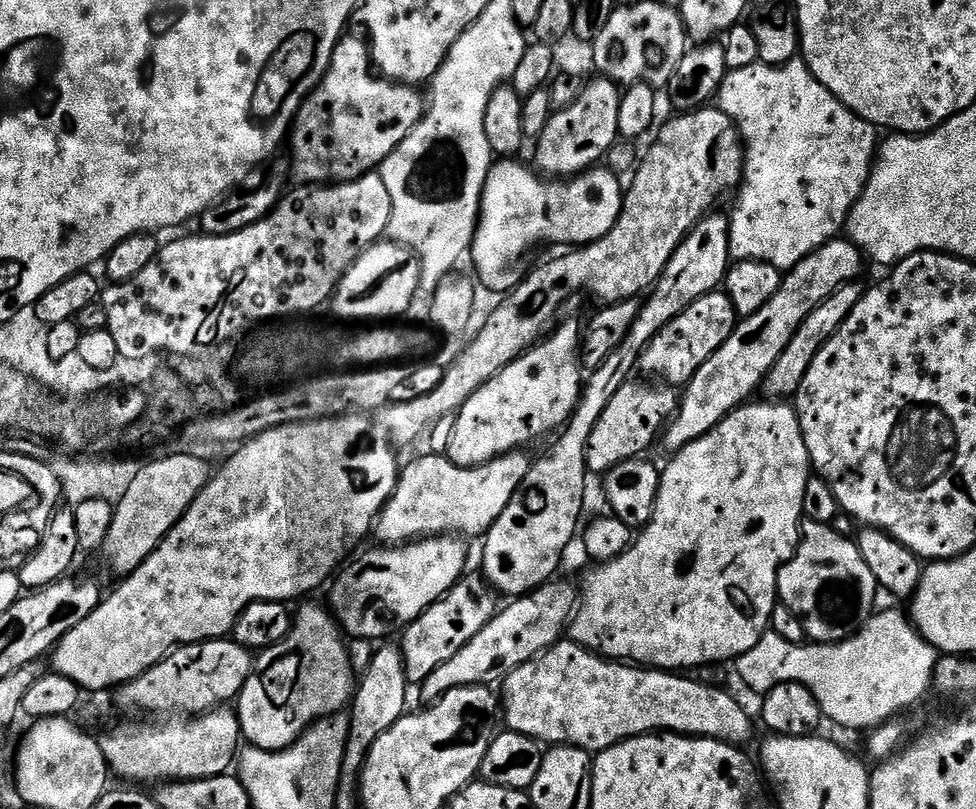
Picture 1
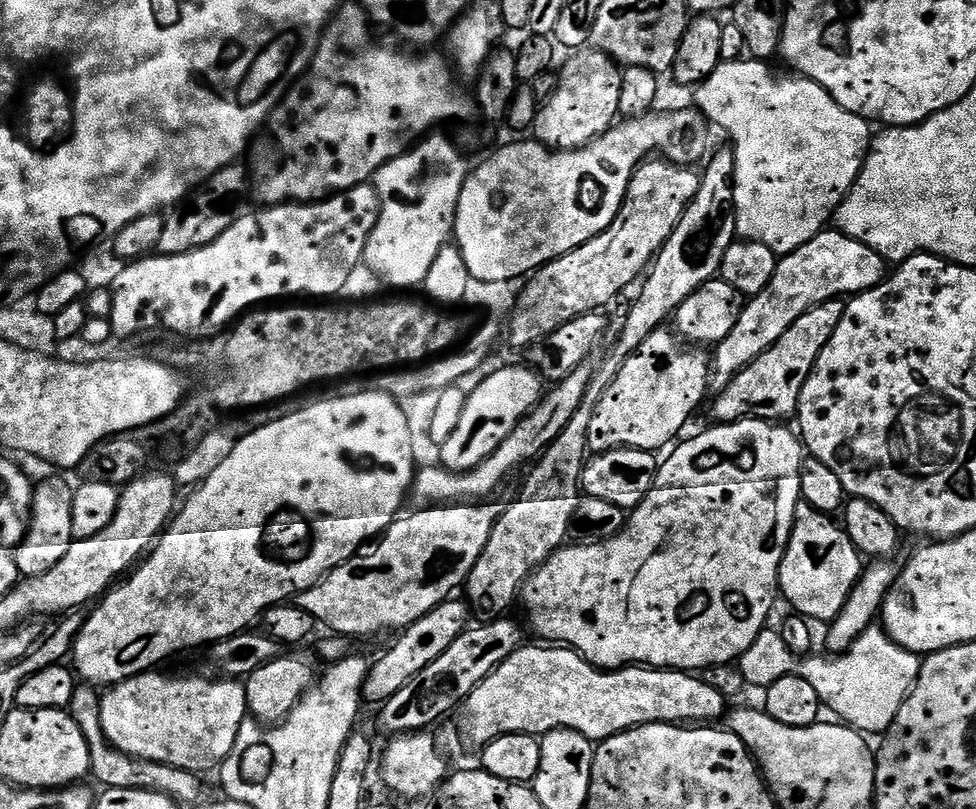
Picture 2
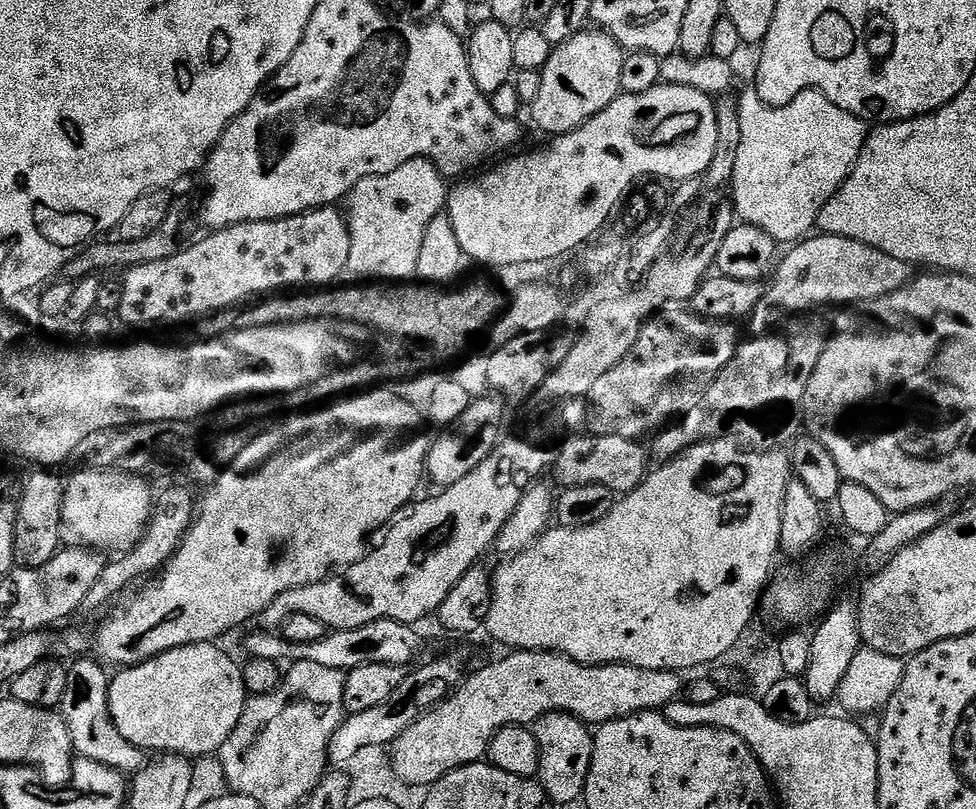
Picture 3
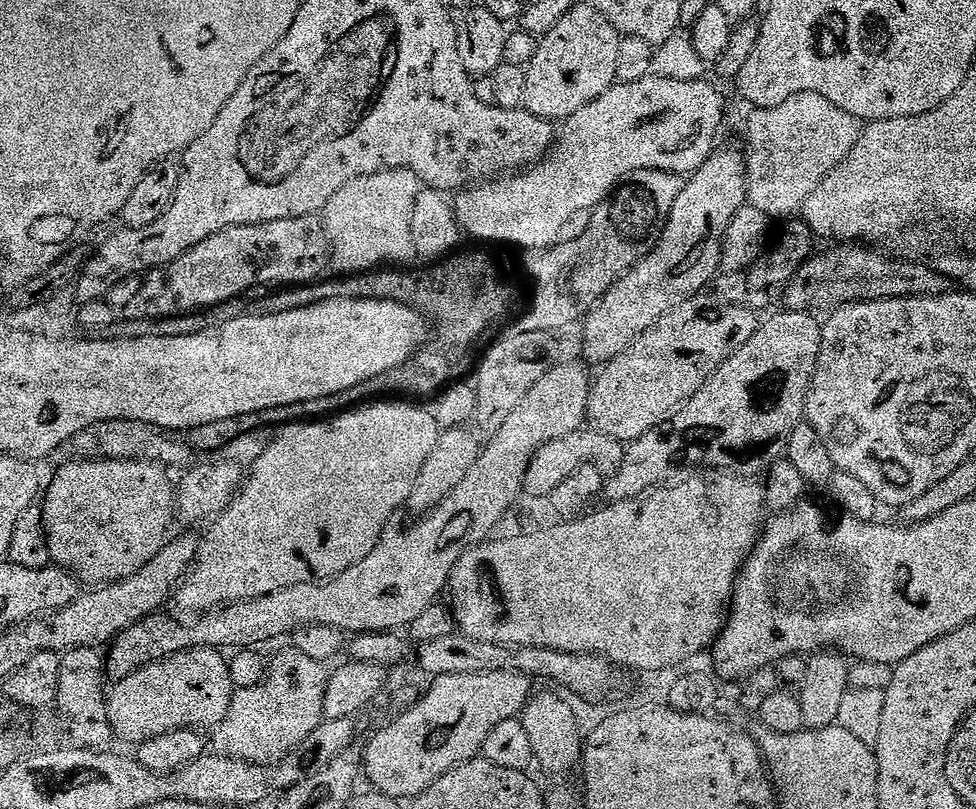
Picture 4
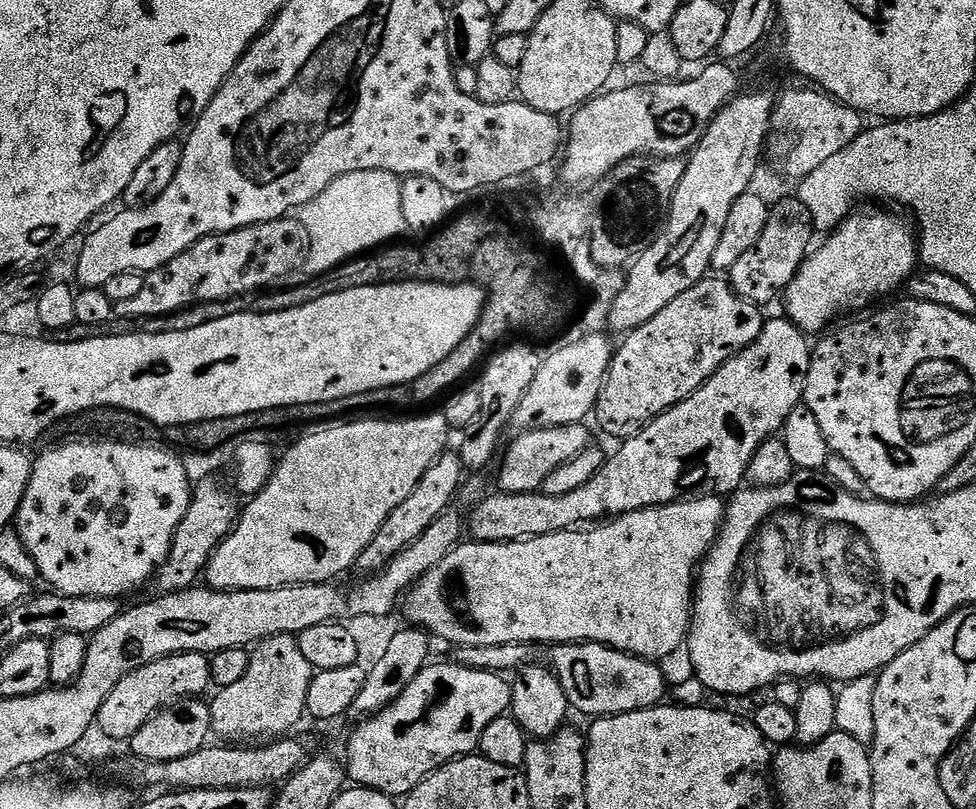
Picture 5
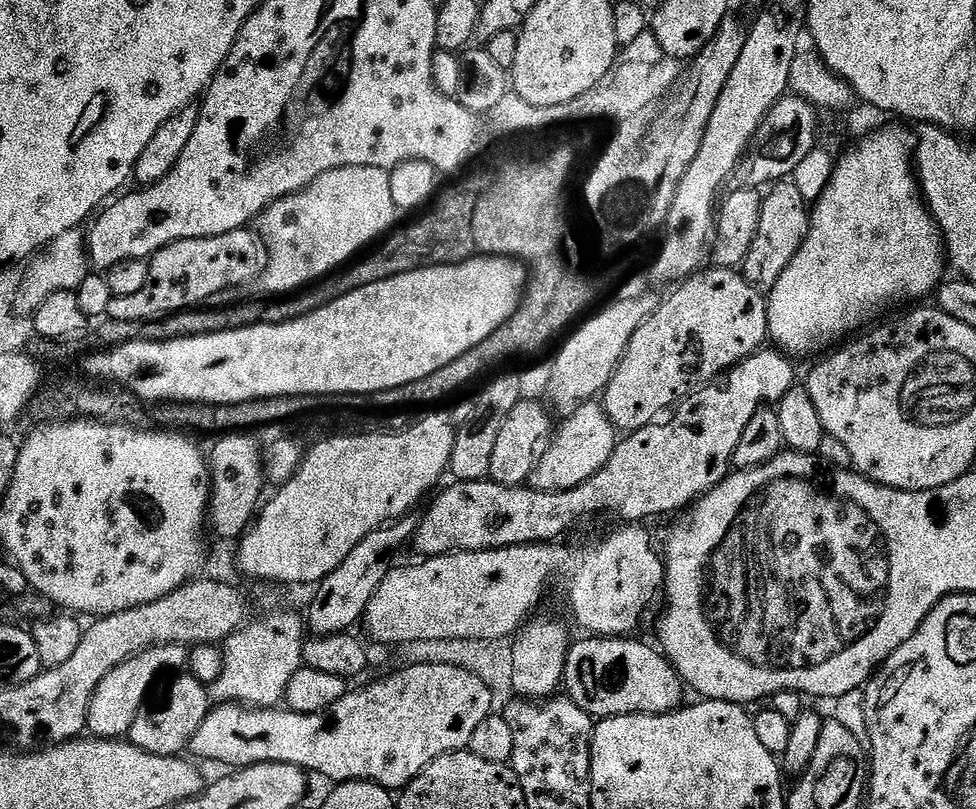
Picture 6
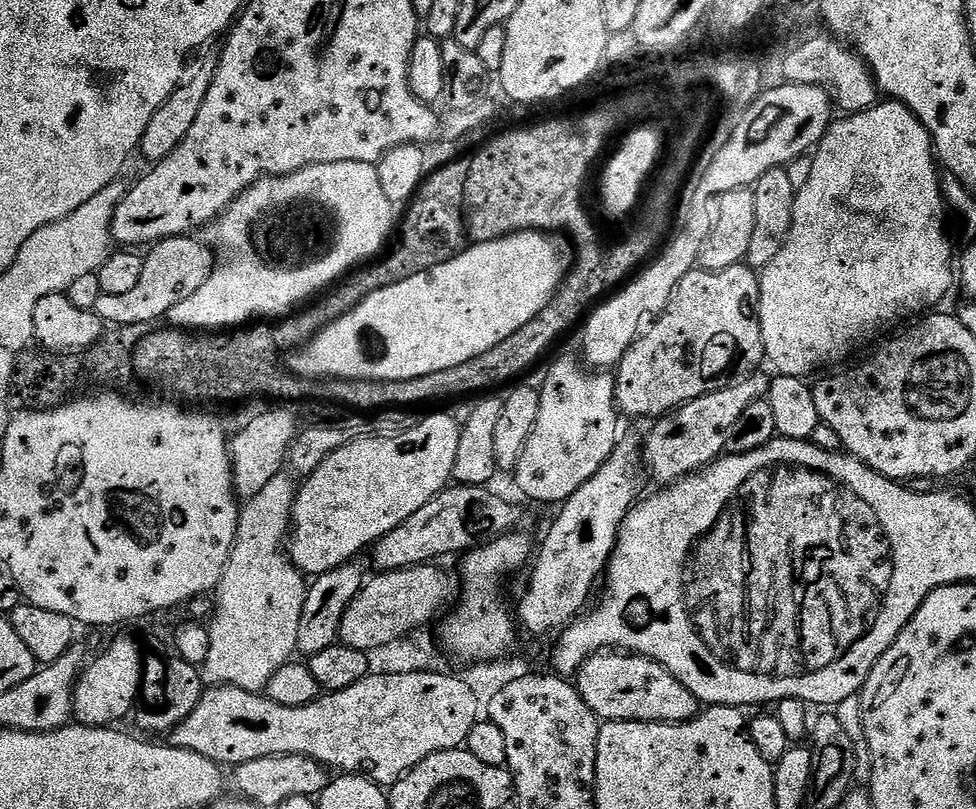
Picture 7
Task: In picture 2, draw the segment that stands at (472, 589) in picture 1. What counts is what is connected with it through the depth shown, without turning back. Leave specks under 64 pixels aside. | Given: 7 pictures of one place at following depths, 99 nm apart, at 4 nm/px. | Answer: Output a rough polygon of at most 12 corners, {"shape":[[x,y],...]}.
{"shape":[[449,598],[406,629],[364,677],[362,696],[383,706],[430,666],[469,623]]}

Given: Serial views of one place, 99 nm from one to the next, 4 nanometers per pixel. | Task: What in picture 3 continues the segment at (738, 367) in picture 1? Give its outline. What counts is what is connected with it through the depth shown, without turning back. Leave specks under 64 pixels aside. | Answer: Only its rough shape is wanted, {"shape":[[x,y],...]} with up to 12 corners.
{"shape":[[845,236],[783,253],[750,317],[767,334],[791,312],[886,298],[913,265]]}

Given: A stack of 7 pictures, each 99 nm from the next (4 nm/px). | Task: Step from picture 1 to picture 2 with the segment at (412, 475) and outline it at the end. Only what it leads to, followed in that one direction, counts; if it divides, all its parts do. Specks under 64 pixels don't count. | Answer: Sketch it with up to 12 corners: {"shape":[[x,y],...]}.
{"shape":[[580,364],[471,472],[414,477],[420,502],[476,502],[566,430],[590,386]]}

